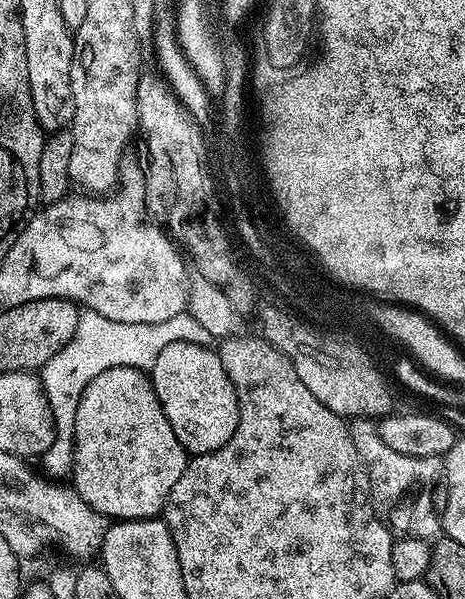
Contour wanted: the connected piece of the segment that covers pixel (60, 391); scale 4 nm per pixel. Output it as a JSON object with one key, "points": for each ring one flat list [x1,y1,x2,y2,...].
{"points":[[87,309,81,310,78,317,78,329,74,329,74,337,46,361,38,374,46,401,50,401,50,409,56,426,56,439,50,449,42,456,43,470,49,476,60,477,72,465,72,434,74,433,74,417,76,406,90,381,98,377,106,369,115,367,138,367,150,369,154,361,158,361,158,353,166,349,166,345,186,341,199,347,212,347,214,340,207,329,199,321,194,321,190,313,170,317,170,321,158,321,150,325,134,325,122,321,110,321,110,317,102,317,102,313,94,313]]}

